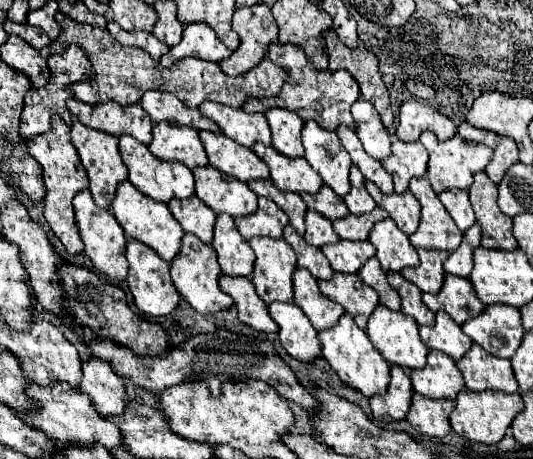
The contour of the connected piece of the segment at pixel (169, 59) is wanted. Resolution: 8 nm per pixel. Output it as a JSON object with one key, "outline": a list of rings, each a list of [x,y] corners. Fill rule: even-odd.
{"outline":[[[189,23],[183,31],[183,39],[179,45],[171,47],[163,57],[161,57],[161,65],[169,67],[175,61],[183,59],[183,57],[199,57],[199,59],[207,59],[207,61],[223,61],[227,59],[231,53],[207,53],[207,25],[205,23]]]}

